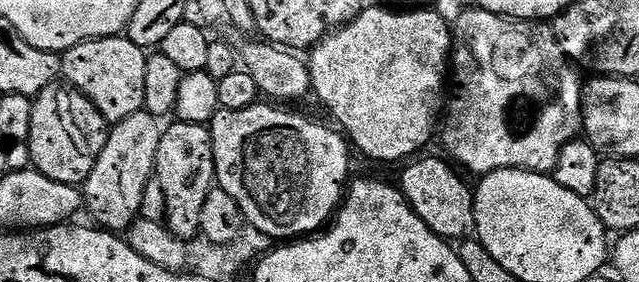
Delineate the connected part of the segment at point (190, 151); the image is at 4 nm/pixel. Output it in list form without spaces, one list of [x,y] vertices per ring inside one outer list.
[[[172,121],[169,127],[163,128],[154,178],[162,185],[162,193],[166,199],[166,226],[170,233],[178,231],[178,238],[192,241],[200,235],[200,222],[202,221],[202,204],[212,192],[216,183],[216,166],[214,165],[214,149],[212,148],[212,132],[203,123],[181,123]]]

